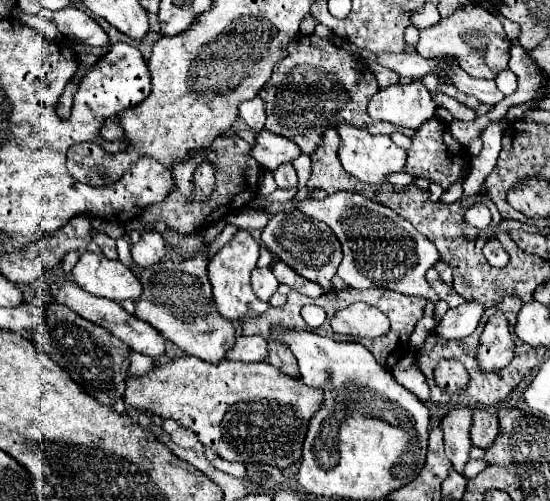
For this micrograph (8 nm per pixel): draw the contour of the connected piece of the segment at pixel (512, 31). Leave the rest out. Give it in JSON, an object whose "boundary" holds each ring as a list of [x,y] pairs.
{"boundary":[[[500,17],[500,21],[502,21],[504,29],[506,29],[508,39],[510,39],[512,43],[518,43],[518,37],[520,37],[520,25],[514,23],[514,21],[510,21],[510,19],[506,19],[506,17]]]}

